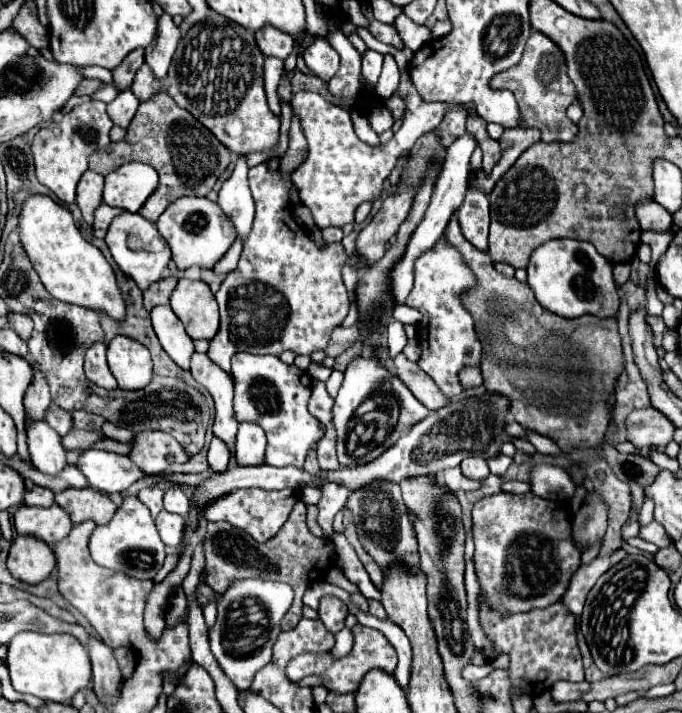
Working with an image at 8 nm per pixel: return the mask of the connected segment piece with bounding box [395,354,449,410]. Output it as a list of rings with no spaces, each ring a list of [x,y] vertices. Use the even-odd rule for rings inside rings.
[[[403,354],[395,358],[395,372],[403,380],[403,384],[407,384],[407,388],[415,394],[415,398],[419,398],[419,402],[423,402],[423,406],[427,406],[429,410],[439,410],[449,402],[449,396],[437,390],[437,384]]]

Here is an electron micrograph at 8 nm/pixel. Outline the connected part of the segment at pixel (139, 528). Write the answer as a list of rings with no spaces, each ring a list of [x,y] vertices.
[[[125,496],[123,504],[117,508],[115,516],[109,524],[97,526],[89,538],[89,550],[93,562],[103,568],[111,568],[115,572],[123,572],[125,576],[137,580],[151,580],[163,566],[167,556],[167,548],[155,530],[155,522],[145,504],[137,500],[137,496]]]

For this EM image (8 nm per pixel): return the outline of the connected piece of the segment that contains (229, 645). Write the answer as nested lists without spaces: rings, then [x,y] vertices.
[[[243,578],[229,584],[229,588],[219,596],[217,620],[209,630],[209,646],[219,662],[225,676],[241,692],[249,692],[253,674],[271,662],[273,644],[281,632],[281,618],[293,602],[291,586],[283,582],[265,582],[255,578]]]

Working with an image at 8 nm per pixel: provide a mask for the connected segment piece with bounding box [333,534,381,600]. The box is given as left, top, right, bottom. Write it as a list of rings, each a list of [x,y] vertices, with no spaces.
[[[335,534],[333,536],[333,544],[337,546],[337,552],[339,552],[339,558],[343,560],[343,566],[345,566],[345,576],[349,582],[353,582],[359,592],[369,598],[369,600],[379,600],[381,594],[379,590],[373,586],[373,582],[369,580],[369,574],[365,572],[363,564],[359,562],[355,550],[351,548],[351,544],[347,542],[347,538],[343,534]]]

